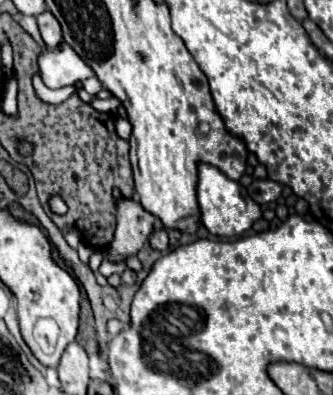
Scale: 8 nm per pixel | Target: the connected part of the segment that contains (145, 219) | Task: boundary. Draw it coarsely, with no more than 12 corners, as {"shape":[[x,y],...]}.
{"shape":[[119,190],[117,230],[109,257],[134,256],[155,216]]}

